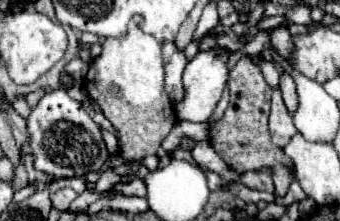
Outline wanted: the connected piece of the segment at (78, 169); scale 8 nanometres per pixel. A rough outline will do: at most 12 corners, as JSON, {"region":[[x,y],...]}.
{"region":[[61,88],[27,116],[35,170],[83,176],[107,162],[99,126]]}

